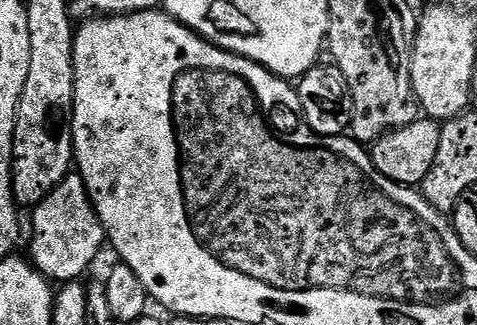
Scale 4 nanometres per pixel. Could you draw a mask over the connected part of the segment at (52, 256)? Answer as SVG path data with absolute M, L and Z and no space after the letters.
M77 172L67 174L45 200L33 209L32 240L29 259L47 281L65 284L81 279L106 244L106 234L98 213L87 196L83 178Z

